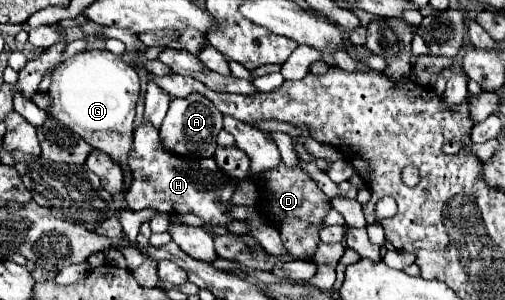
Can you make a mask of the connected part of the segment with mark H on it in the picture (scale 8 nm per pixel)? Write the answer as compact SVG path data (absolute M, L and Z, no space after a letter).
M141 123L135 131L135 141L129 153L129 167L133 171L133 185L125 193L127 205L133 211L139 209L157 209L163 213L193 213L207 223L227 227L233 219L227 215L231 209L231 195L235 191L235 183L217 167L215 159L185 159L167 153L161 147L159 131L153 125Z

